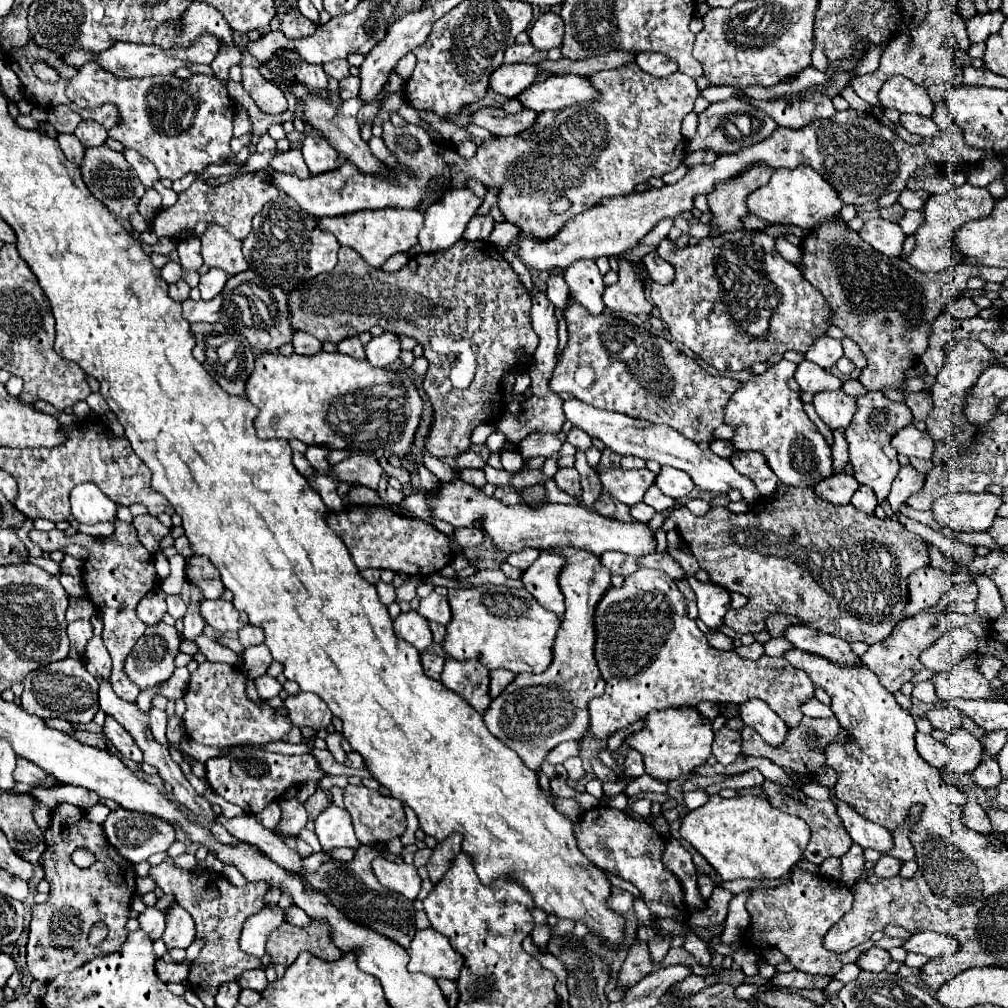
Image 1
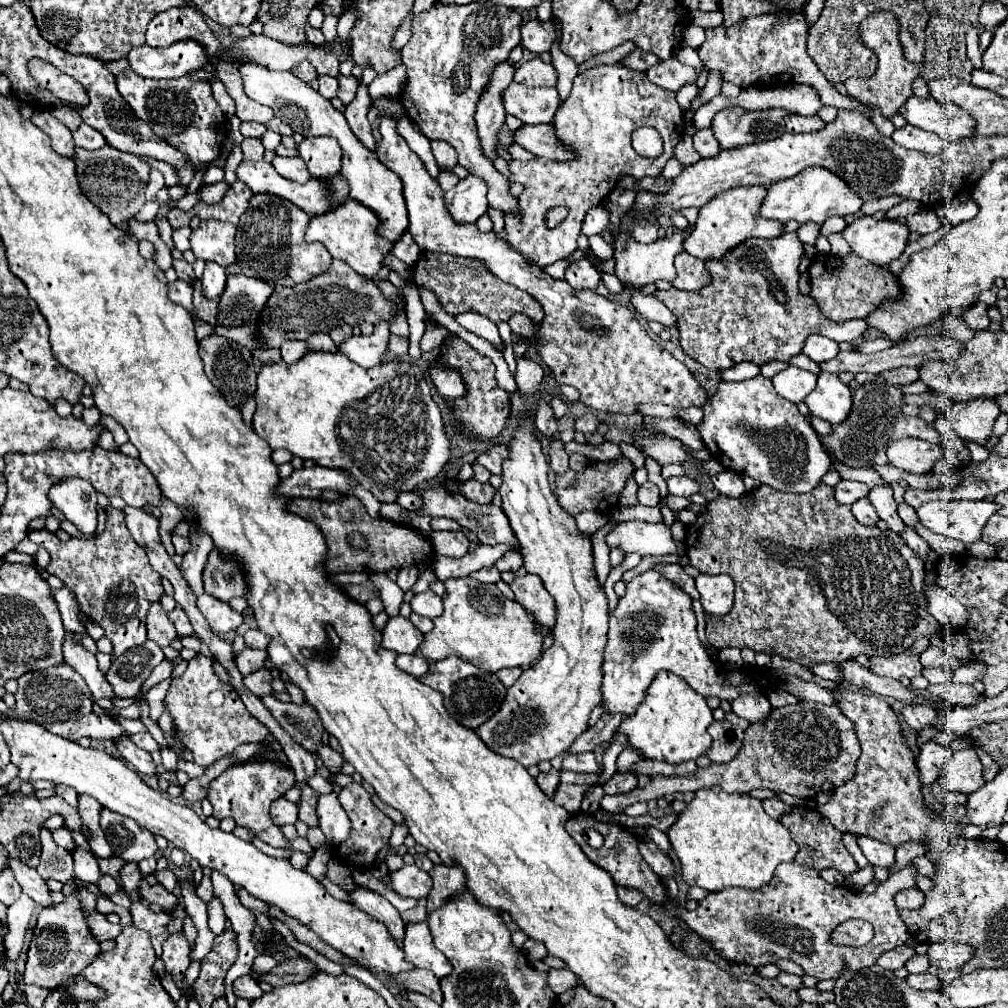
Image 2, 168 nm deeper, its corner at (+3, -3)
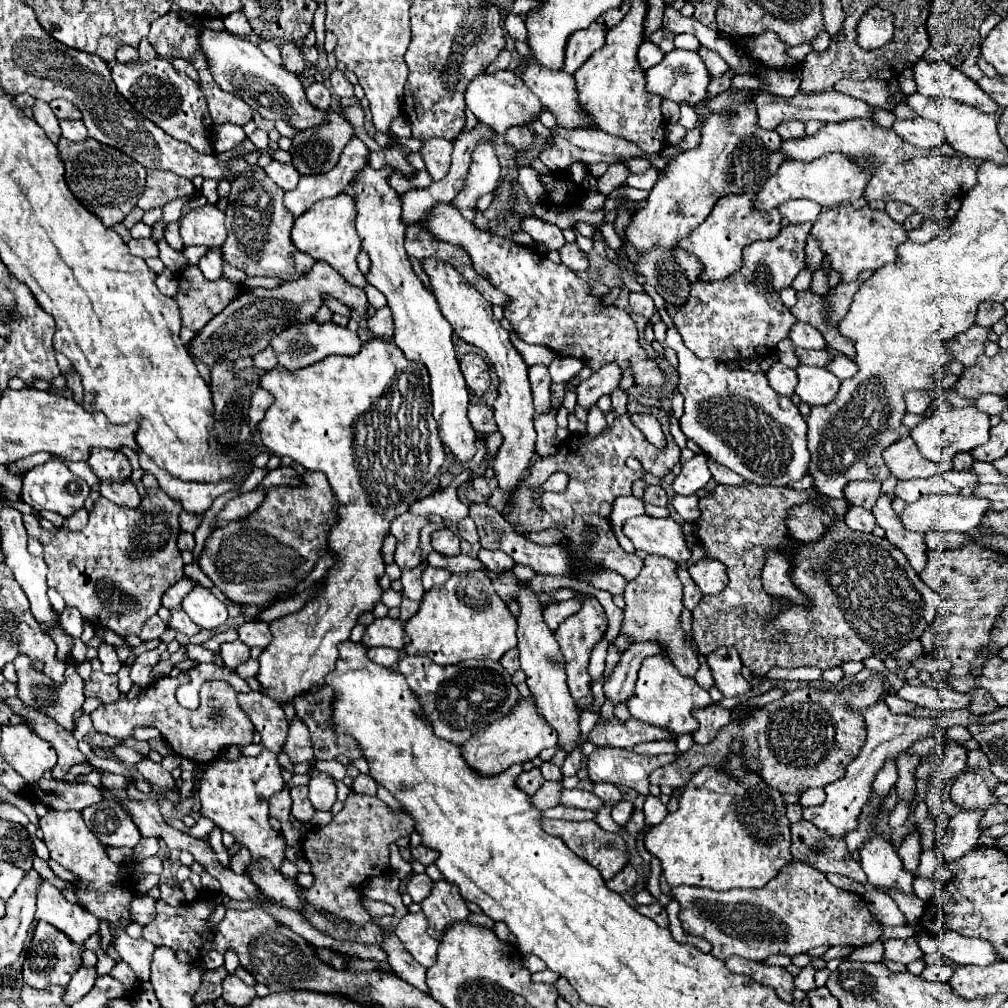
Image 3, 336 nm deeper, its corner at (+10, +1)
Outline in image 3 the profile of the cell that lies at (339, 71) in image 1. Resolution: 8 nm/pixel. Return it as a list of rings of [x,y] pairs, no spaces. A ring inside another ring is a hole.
[[[319,82],[311,84],[311,86],[305,90],[305,94],[307,94],[309,104],[313,104],[315,108],[327,110],[327,108],[331,106],[331,92],[327,90],[325,84],[319,84]]]

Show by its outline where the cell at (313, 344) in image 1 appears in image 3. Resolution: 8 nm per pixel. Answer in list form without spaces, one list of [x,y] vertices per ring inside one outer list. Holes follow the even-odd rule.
[[[265,348],[263,352],[259,352],[257,356],[253,356],[253,366],[267,372],[271,368],[277,366],[277,356],[273,356],[273,350],[271,348]]]

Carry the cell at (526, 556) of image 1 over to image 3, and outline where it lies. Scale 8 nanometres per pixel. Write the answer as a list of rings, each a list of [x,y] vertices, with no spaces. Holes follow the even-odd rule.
[[[481,548],[479,554],[477,554],[477,558],[491,572],[505,572],[505,570],[511,570],[513,568],[513,560],[509,560],[509,556],[505,556],[505,552],[501,552],[501,550],[489,552],[489,550]]]

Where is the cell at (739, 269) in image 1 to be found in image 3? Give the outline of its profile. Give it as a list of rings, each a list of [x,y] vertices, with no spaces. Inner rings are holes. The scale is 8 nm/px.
[[[811,222],[805,224],[789,224],[785,226],[777,238],[757,241],[743,250],[743,272],[735,272],[733,276],[719,282],[693,282],[689,300],[681,308],[667,308],[673,318],[675,328],[679,330],[683,344],[699,358],[715,358],[723,362],[737,362],[743,358],[761,358],[775,350],[777,342],[789,336],[789,328],[797,322],[793,314],[781,304],[781,290],[791,286],[795,276],[805,268],[805,244],[811,232]]]

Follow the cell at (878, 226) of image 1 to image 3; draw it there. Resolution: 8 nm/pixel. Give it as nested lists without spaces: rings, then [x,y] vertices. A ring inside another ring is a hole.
[[[851,204],[823,210],[817,218],[817,224],[813,224],[811,236],[819,242],[825,260],[829,262],[831,270],[839,274],[841,282],[855,282],[861,272],[873,272],[885,264],[897,262],[897,246],[907,240],[905,228],[891,220],[885,210],[879,212],[867,206],[855,210]]]

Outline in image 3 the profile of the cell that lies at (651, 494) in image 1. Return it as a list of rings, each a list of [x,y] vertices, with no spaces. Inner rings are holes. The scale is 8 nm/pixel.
[[[691,494],[691,496],[675,496],[673,498],[673,508],[677,510],[677,514],[685,520],[685,522],[695,522],[699,520],[699,496],[697,494]]]

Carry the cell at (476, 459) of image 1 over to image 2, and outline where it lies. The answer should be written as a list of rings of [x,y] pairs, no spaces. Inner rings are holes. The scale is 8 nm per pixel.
[[[494,446],[482,454],[478,454],[476,462],[482,464],[486,470],[490,470],[492,474],[502,474],[502,462],[508,458],[508,450],[502,446]]]

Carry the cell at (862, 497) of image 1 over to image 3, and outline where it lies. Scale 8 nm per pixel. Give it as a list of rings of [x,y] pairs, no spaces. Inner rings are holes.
[[[851,506],[847,516],[845,516],[845,524],[855,530],[855,532],[873,532],[875,530],[875,518],[869,510],[861,508],[861,506]]]

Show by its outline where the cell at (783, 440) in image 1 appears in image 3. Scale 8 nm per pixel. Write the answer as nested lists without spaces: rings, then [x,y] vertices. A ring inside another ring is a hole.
[[[675,328],[667,330],[665,344],[673,348],[679,356],[677,372],[679,372],[679,392],[685,398],[685,412],[679,418],[683,434],[693,440],[707,456],[715,462],[727,466],[743,480],[759,484],[759,486],[787,486],[793,480],[799,480],[807,474],[809,468],[809,450],[807,450],[807,424],[799,414],[797,406],[787,398],[777,394],[769,384],[765,374],[757,376],[747,370],[729,370],[723,362],[711,358],[697,358],[693,352],[685,348],[681,336]]]

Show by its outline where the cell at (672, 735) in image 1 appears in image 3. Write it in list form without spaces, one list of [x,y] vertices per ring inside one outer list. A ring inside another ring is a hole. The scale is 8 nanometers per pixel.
[[[649,656],[643,660],[639,672],[637,672],[637,682],[633,696],[627,700],[629,712],[633,718],[669,728],[673,738],[681,734],[691,734],[697,730],[697,720],[691,716],[693,708],[705,708],[711,704],[711,696],[705,688],[701,688],[693,678],[681,676],[679,670],[663,656]]]

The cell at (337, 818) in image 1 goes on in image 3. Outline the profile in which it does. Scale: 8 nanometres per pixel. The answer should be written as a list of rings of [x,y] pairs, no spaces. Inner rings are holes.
[[[315,766],[309,768],[309,800],[317,810],[331,810],[331,806],[335,804],[335,794],[337,794],[337,786],[335,786],[335,778],[327,772],[319,772],[315,770]]]

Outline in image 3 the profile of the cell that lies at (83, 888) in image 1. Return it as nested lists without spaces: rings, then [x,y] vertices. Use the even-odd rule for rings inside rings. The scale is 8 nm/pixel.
[[[37,922],[35,936],[31,940],[31,946],[27,950],[27,958],[23,964],[25,984],[33,988],[47,988],[51,984],[67,986],[79,966],[81,966],[81,952],[77,952],[77,948],[73,948],[73,944],[69,944],[69,940],[65,940],[65,936],[57,932],[57,928],[53,928],[47,922]]]

